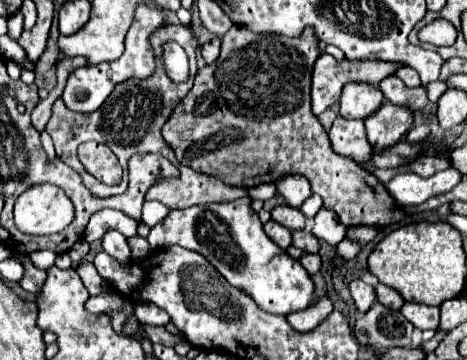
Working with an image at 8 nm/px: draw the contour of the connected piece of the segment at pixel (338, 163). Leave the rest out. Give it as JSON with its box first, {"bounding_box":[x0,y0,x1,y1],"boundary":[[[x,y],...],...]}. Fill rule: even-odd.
{"bounding_box":[161,25,405,227],"boundary":[[[233,25],[221,39],[219,59],[199,69],[195,85],[175,107],[171,119],[167,119],[161,129],[163,139],[181,165],[219,177],[231,187],[249,189],[261,183],[275,183],[289,173],[299,173],[309,179],[313,193],[321,195],[323,207],[335,209],[339,221],[347,227],[389,227],[399,223],[405,215],[397,209],[383,183],[353,159],[337,155],[329,143],[327,131],[311,111],[311,73],[319,55],[321,49],[313,31],[303,31],[301,37],[289,39],[283,35],[253,33],[247,27]]]}

